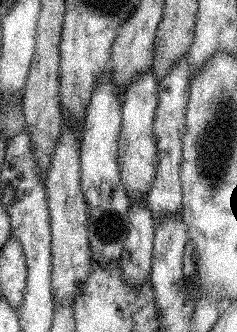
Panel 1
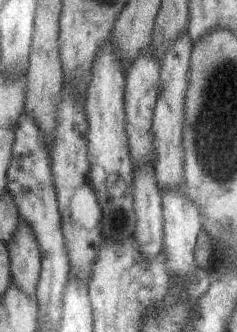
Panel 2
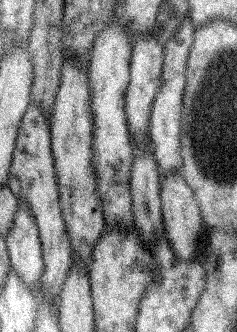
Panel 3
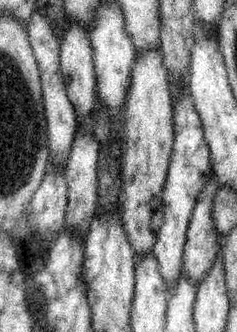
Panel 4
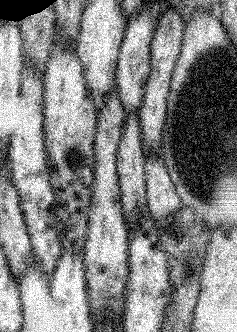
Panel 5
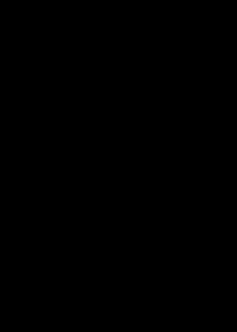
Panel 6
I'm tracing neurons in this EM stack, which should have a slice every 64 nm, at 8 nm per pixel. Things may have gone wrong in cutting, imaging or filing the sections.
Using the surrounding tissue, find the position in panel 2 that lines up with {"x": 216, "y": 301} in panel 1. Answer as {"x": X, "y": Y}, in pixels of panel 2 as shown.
{"x": 229, "y": 288}

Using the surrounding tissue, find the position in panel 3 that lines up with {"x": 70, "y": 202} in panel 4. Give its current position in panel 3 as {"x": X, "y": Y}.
{"x": 155, "y": 191}

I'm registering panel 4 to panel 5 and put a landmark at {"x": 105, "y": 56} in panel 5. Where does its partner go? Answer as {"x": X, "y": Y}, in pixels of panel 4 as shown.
{"x": 105, "y": 45}

